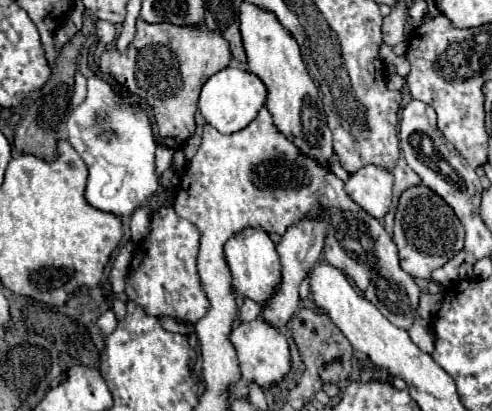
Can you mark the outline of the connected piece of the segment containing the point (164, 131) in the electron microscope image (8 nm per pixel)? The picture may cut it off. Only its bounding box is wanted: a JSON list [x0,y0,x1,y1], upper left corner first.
[100,19,232,149]

